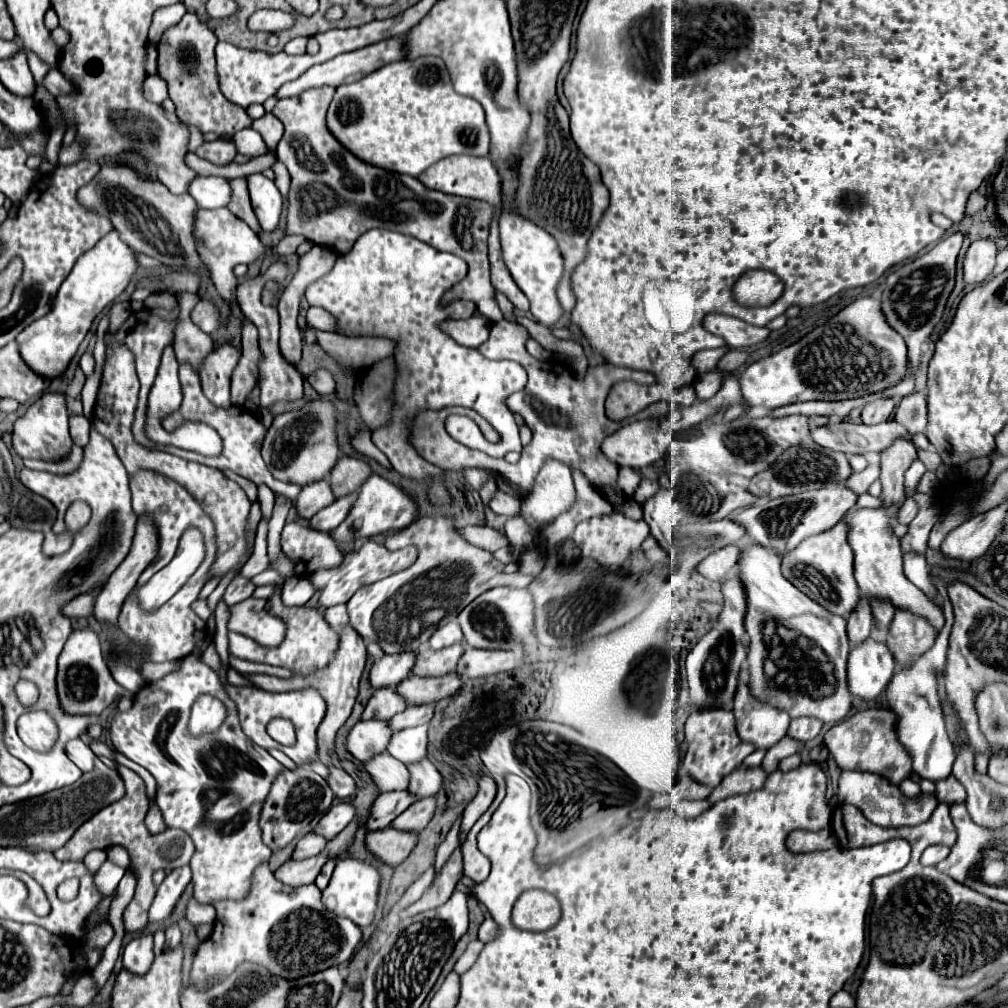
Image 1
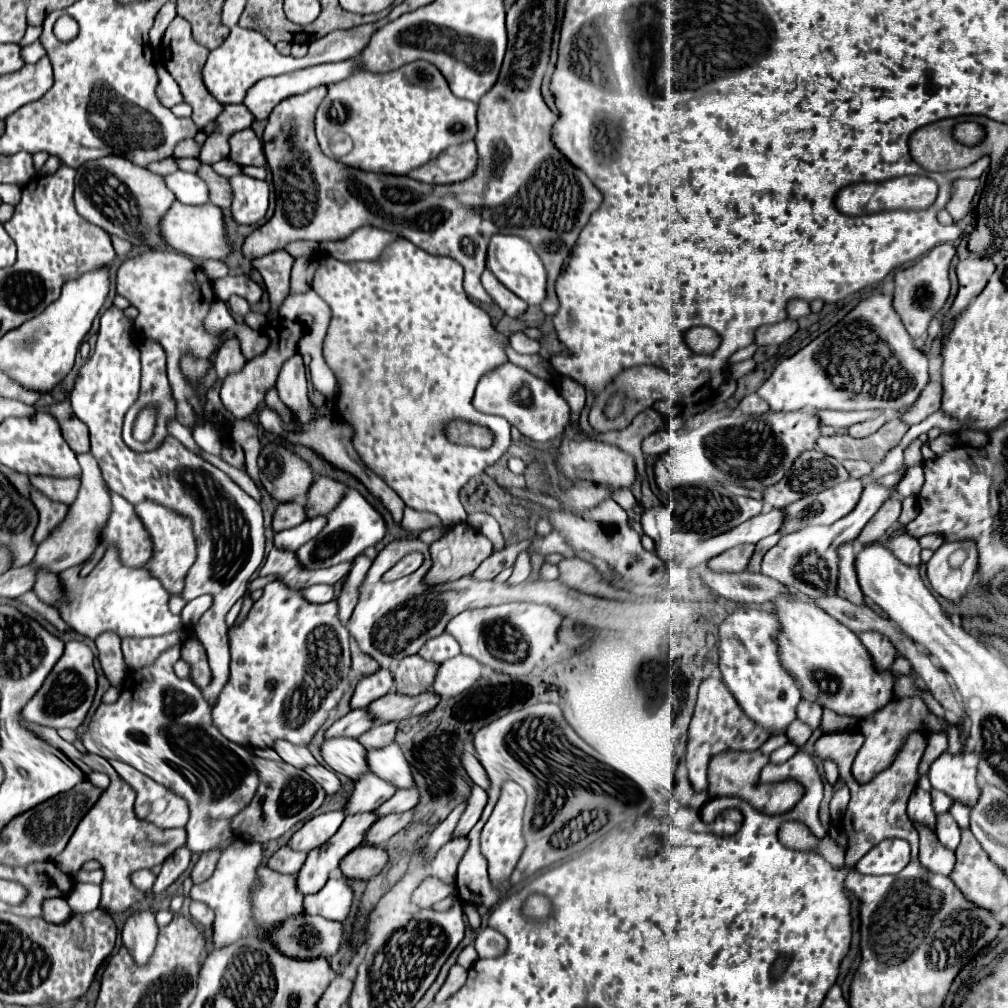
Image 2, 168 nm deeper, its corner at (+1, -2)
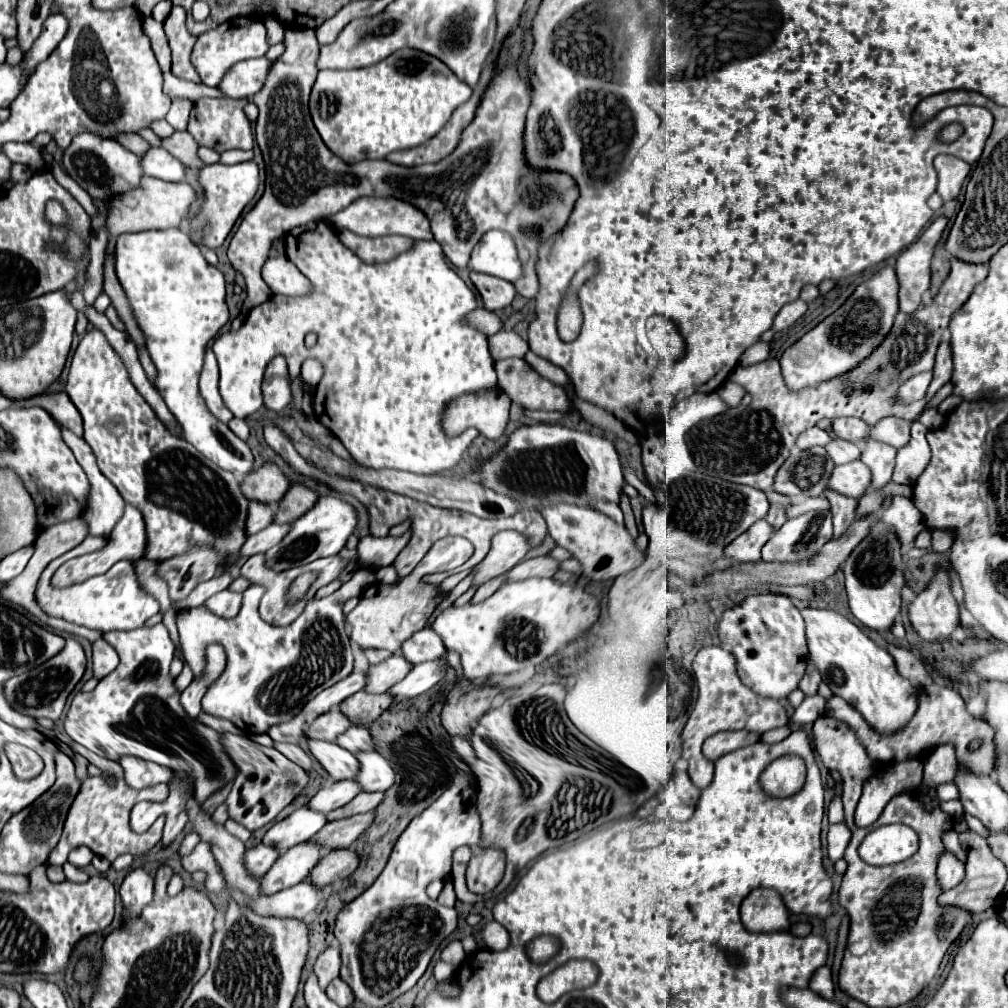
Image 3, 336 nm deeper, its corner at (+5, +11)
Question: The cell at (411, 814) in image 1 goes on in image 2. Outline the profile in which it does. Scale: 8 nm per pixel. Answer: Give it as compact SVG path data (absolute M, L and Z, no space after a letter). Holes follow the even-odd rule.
M402 812L402 814L388 814L384 818L380 818L370 830L368 836L364 838L364 844L372 844L372 846L384 846L396 832L404 830L410 822L412 822L414 812Z

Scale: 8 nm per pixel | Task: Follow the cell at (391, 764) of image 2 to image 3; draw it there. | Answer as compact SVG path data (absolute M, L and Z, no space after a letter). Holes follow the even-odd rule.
M376 751L360 753L356 755L360 759L360 771L354 777L354 781L360 785L362 791L386 791L394 783L394 771L392 765Z

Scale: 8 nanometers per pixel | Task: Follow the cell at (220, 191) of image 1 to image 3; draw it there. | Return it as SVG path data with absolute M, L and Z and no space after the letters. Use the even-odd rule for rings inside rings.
M150 147L140 157L140 167L150 177L164 181L184 181L184 165L162 147Z

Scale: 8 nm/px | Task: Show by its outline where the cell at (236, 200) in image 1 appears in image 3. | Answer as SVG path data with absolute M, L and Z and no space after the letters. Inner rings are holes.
M174 131L170 137L162 139L162 147L172 153L178 161L192 169L200 169L204 163L198 159L198 143L194 143L192 135L188 131Z

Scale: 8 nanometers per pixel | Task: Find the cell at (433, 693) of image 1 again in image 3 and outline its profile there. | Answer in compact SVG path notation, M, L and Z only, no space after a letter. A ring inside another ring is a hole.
M358 691L356 695L350 695L340 703L340 713L352 723L368 727L372 721L378 719L378 715L388 709L392 703L392 697L388 693L382 695L370 695L366 691Z

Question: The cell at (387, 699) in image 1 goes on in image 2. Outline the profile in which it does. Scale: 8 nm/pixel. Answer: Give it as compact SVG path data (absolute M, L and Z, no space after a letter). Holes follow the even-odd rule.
M366 708L350 710L344 718L340 718L338 722L334 722L328 728L326 738L332 738L332 736L354 736L354 738L358 738L360 734L370 730L374 726L374 722L376 722L374 716Z

